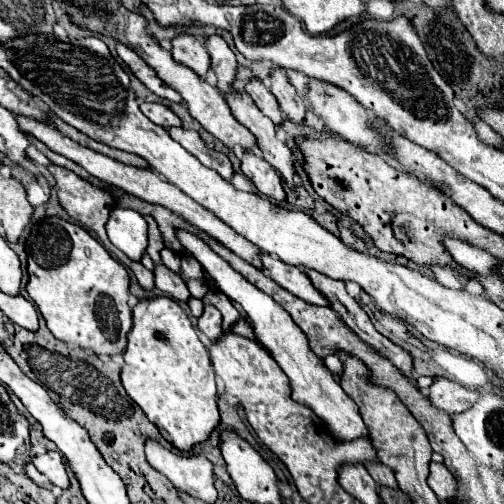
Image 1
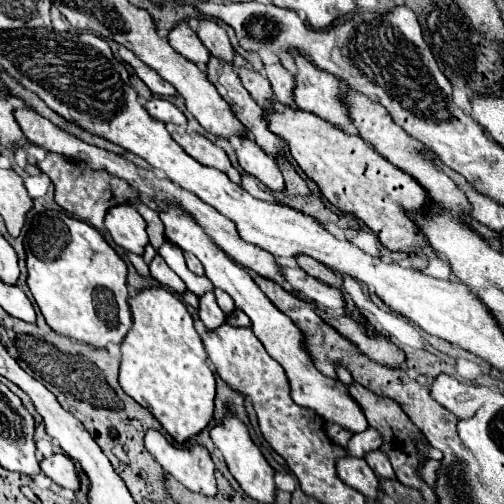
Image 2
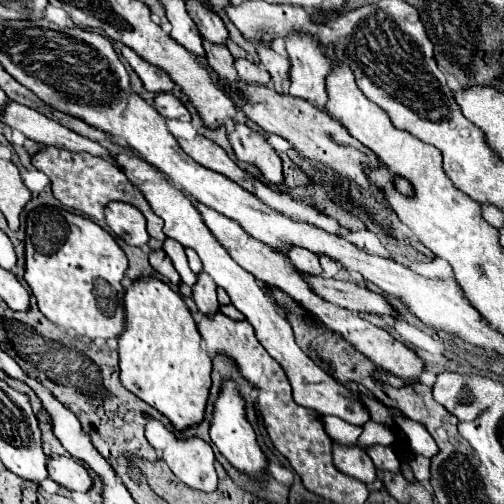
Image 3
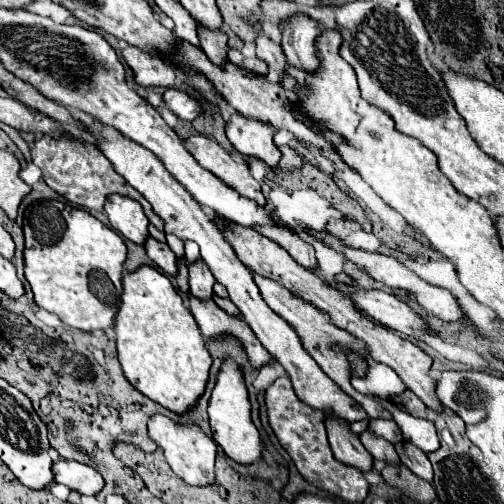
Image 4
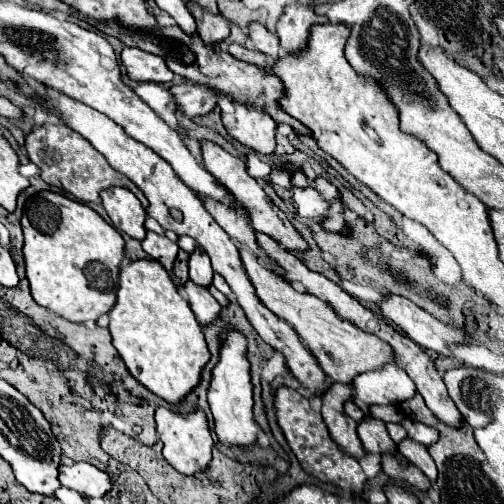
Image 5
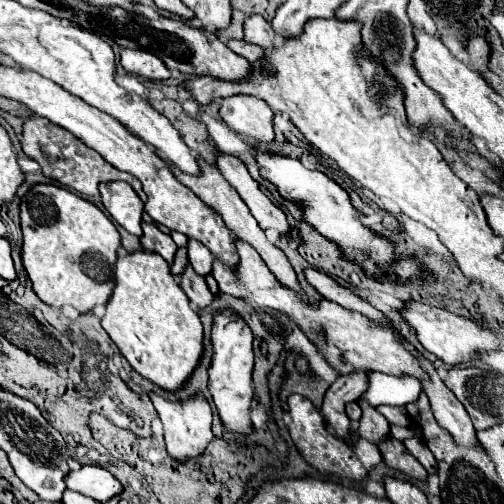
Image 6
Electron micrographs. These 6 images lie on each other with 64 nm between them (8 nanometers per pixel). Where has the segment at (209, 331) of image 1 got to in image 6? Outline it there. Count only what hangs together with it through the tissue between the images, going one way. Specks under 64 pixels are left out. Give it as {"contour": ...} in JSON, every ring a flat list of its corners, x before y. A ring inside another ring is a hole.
{"contour":[[190,240,190,244,188,244,188,260,190,260,190,266,194,268,194,272,198,276,206,278,212,272,214,256,198,240]]}

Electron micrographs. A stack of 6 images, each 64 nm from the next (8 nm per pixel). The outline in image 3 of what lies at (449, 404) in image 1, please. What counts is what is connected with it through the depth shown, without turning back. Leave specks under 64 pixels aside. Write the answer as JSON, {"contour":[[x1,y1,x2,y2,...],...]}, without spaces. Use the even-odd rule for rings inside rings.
{"contour":[[442,372,432,388,434,400,440,402,448,412,452,412,458,420,474,420,486,406,490,404,496,382,490,378,482,378,476,374,452,374]]}

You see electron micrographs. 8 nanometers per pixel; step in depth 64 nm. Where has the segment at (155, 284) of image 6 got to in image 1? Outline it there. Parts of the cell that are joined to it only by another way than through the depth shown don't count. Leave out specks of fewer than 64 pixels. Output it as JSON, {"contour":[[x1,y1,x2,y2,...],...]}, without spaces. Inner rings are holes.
{"contour":[[166,296,140,300,132,308,132,320,134,326,128,334,128,348,124,352,126,366,122,368,122,386,172,446,176,446,182,452,190,452,194,444,206,442,210,434,216,430,216,426,220,424,218,388,216,388,216,374,212,368,210,354,202,344,200,336,196,334,196,330,192,328,186,312]]}

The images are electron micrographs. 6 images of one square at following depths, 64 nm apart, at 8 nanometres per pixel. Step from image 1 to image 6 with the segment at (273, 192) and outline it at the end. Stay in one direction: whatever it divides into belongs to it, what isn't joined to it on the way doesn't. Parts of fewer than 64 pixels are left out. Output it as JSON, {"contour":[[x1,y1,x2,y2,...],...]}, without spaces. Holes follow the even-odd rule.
{"contour":[[230,96,222,100,220,118,242,138,250,138,258,144,274,142,274,112,268,104,254,96]]}

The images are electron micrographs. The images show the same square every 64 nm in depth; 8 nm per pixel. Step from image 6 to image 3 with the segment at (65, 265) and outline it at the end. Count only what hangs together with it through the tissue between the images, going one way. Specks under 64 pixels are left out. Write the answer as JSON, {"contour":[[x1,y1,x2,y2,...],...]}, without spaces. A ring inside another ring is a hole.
{"contour":[[42,206,26,220,26,274,40,312,80,338,120,338,124,332,124,274,128,260,96,222,68,210]]}

